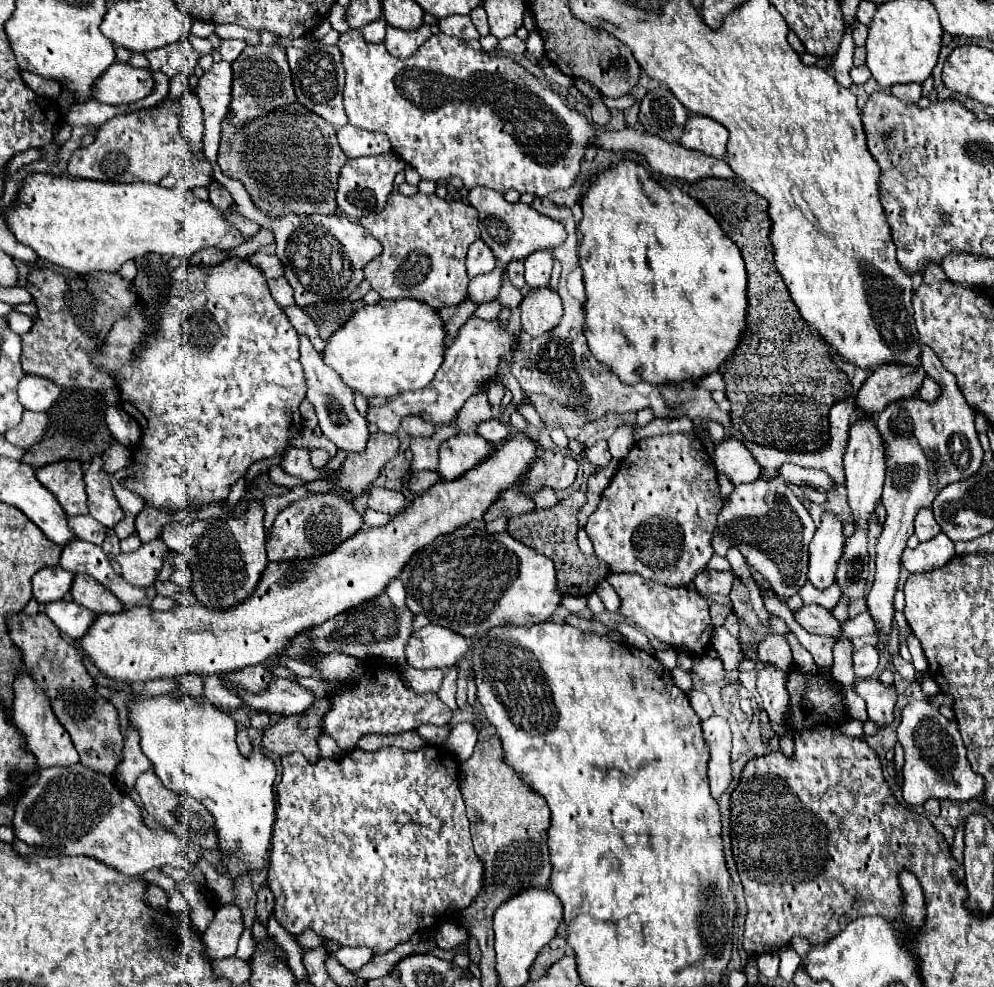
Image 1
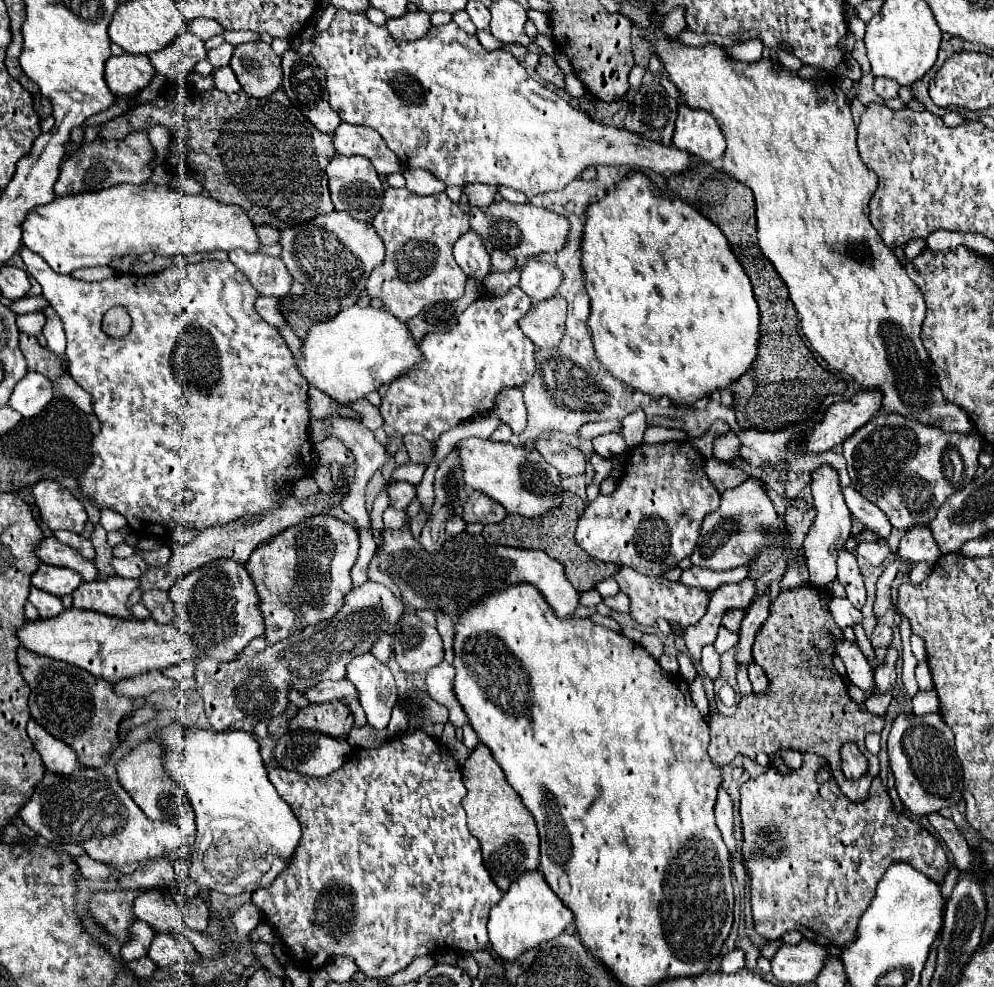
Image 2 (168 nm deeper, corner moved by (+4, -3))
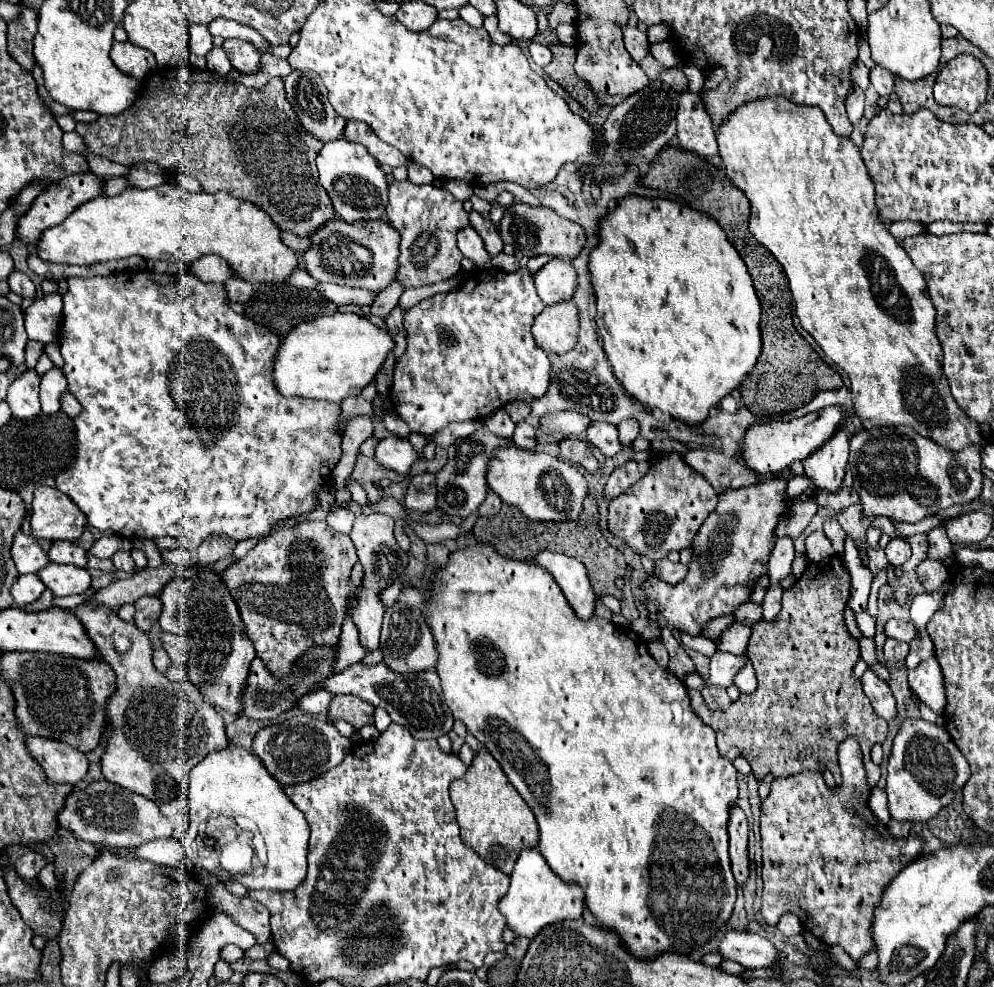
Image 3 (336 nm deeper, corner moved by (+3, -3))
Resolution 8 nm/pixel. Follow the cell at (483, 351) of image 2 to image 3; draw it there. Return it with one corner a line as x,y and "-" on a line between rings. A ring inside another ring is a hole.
474,269
458,289
432,295
404,311
408,345
406,353
396,361
390,401
400,419
410,425
410,431
428,437
444,429
448,423
486,419
494,409
512,401
542,397
548,389
552,363
544,349
534,341
530,327
544,307
528,269
518,269
514,273

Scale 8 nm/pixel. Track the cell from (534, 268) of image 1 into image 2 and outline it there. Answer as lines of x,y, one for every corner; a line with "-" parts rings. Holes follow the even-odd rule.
531,257
521,267
519,287
523,289
523,293
527,293
531,297
533,303
539,303
557,293
561,279
563,279
563,275
555,265

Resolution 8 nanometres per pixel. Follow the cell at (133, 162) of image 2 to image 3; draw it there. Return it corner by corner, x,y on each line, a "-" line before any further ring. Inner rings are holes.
78,173
78,175
70,175
70,177
64,177
62,181
56,181
52,185
48,185
30,205
30,209
18,219
18,227
16,227
16,233
18,233
18,239
24,243
24,245
36,245
42,237
42,231
62,223
76,207
80,207
82,203
102,195
102,185
104,181
100,181
94,173

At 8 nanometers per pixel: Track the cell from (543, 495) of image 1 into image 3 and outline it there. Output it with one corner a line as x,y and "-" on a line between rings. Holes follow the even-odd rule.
518,447
498,449
494,453
488,469
488,487
532,521
574,521
582,513
582,501
588,495
586,477
578,467
548,453

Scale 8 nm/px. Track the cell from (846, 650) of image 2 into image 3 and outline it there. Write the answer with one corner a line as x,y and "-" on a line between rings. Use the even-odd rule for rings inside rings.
866,671
862,675
862,685
864,685
864,693
872,701
872,707
878,713
878,717
892,721
896,717
896,699
894,699
890,687
880,677
876,677
872,671

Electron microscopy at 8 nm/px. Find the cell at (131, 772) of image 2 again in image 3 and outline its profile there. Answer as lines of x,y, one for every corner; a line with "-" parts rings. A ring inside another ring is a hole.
80,605
74,615
94,641
102,661
116,673
116,691
106,705
110,737
100,759
104,779
152,799
170,819
186,815
190,769
210,751
228,747
224,719
204,703
196,685
172,683
152,665
150,639
134,623
120,621
112,609
102,605

